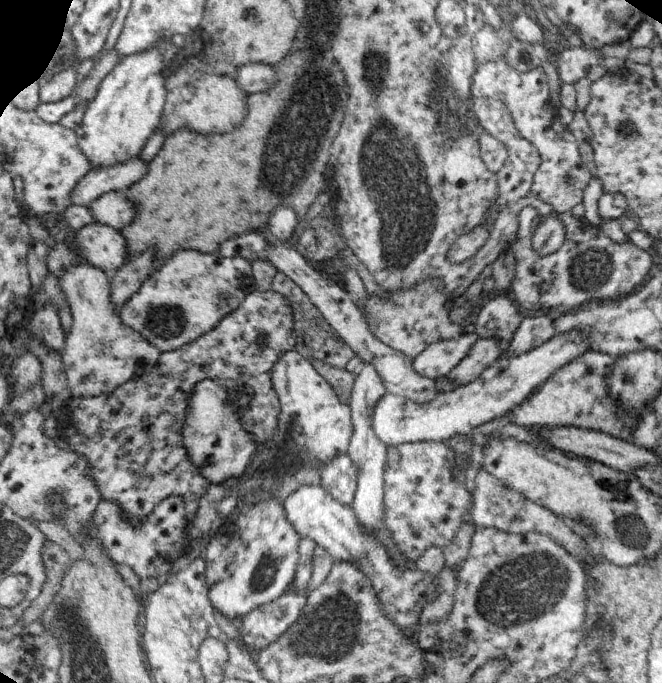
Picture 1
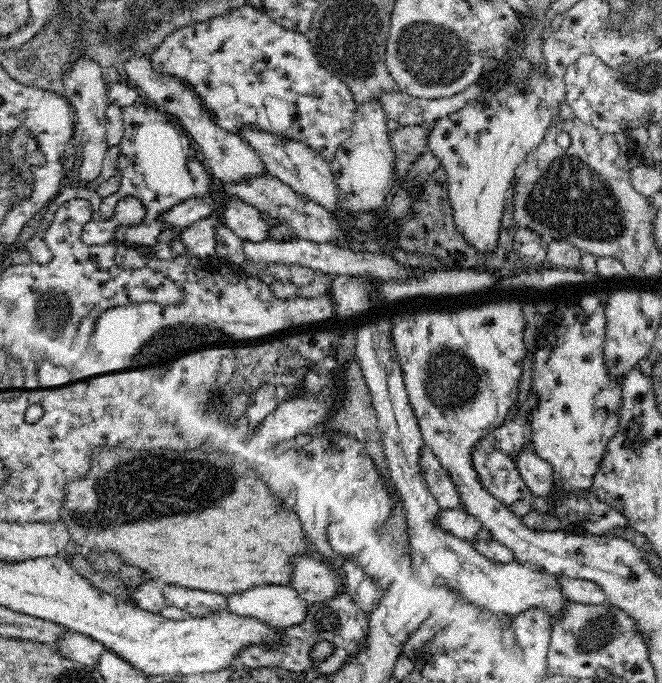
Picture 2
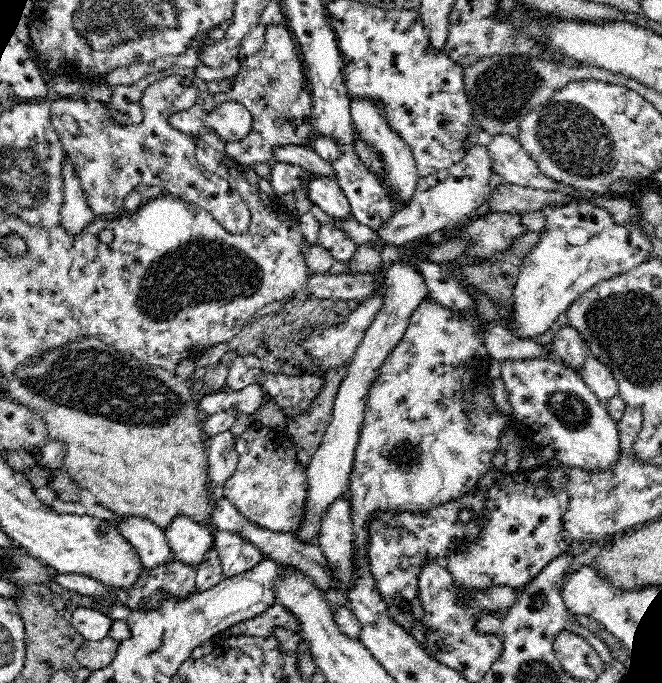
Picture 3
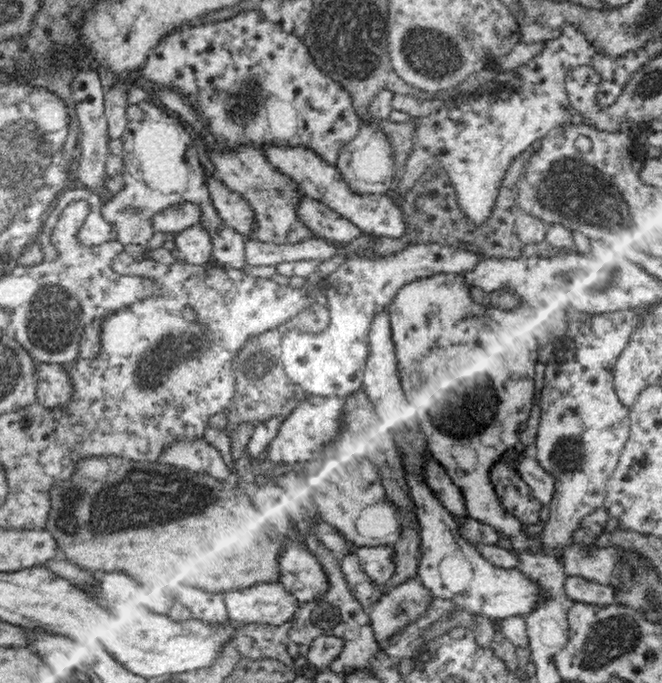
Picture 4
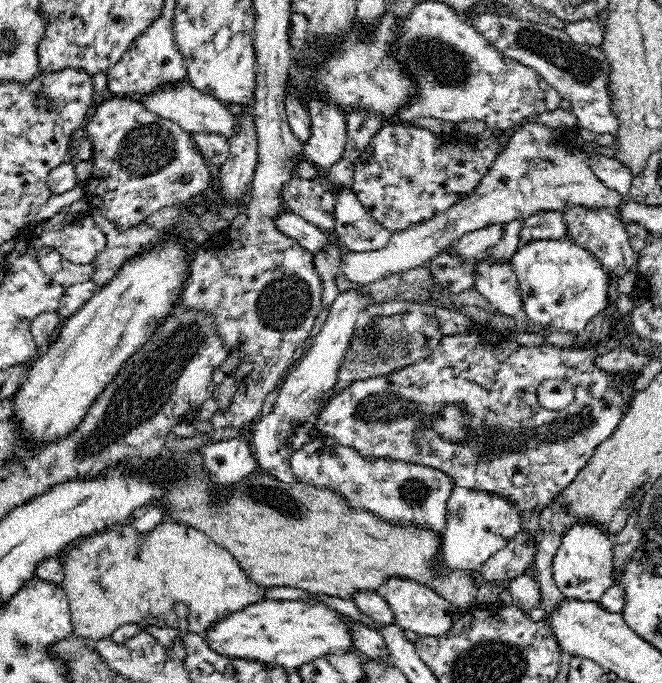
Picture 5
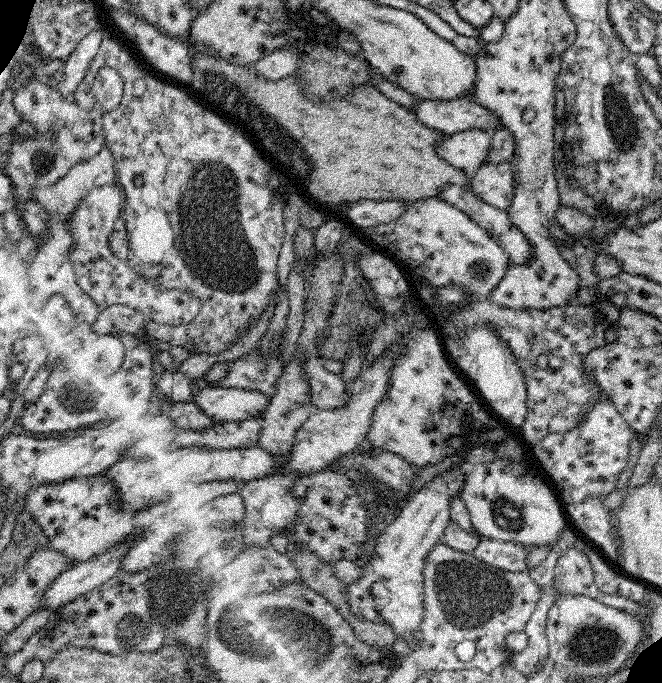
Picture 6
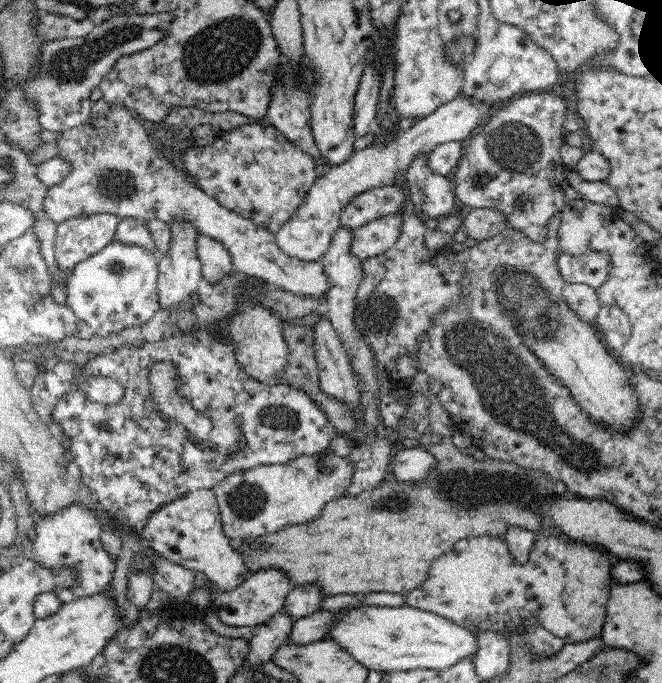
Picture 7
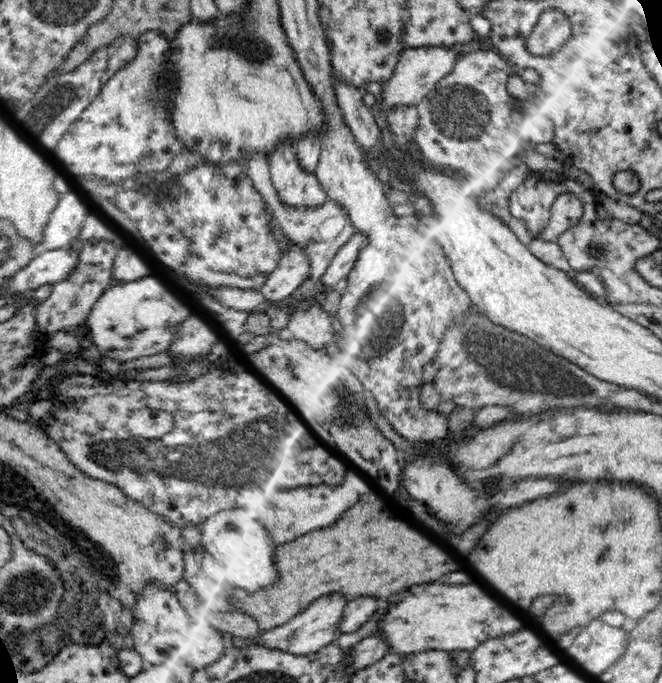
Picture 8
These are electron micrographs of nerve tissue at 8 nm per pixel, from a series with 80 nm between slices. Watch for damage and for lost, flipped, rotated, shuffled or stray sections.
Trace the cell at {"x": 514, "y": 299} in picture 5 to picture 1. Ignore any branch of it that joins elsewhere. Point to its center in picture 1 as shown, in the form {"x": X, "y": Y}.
{"x": 403, "y": 594}

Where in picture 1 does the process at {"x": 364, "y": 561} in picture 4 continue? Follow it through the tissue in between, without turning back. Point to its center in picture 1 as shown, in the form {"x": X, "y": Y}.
{"x": 101, "y": 247}

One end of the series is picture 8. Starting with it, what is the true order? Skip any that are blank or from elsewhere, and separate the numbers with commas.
8, 5, 7, 1, 6, 3, 2, 4

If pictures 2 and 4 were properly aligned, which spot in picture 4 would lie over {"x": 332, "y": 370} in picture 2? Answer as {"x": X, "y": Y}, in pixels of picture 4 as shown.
{"x": 337, "y": 401}

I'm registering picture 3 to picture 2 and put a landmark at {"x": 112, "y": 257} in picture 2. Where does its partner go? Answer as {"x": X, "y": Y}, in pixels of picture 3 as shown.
{"x": 195, "y": 153}

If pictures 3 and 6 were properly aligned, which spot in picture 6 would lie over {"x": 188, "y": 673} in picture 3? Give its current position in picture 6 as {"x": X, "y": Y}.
{"x": 574, "y": 77}

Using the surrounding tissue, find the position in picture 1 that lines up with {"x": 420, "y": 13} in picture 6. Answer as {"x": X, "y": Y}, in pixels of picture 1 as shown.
{"x": 104, "y": 70}

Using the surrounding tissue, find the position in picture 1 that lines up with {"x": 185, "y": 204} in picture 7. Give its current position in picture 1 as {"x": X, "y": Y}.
{"x": 362, "y": 544}

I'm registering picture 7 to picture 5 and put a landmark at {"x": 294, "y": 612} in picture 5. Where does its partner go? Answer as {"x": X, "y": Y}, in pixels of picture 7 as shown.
{"x": 369, "y": 615}

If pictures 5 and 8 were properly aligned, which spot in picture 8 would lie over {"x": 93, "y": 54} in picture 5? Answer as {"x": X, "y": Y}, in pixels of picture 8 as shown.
{"x": 485, "y": 0}

